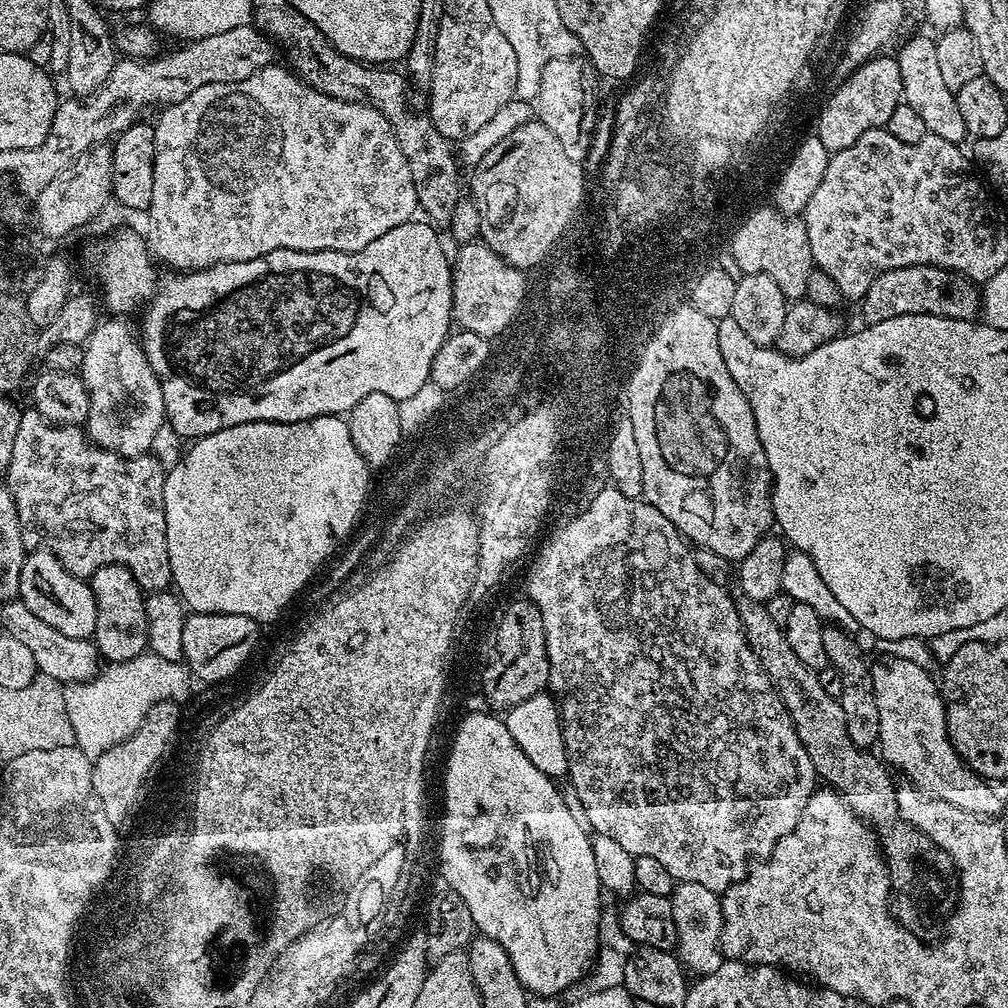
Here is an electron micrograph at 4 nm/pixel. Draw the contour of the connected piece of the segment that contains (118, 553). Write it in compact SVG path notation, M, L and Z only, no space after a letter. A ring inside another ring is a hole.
M24 410L6 469L6 486L14 498L14 506L18 506L25 549L54 554L70 574L81 578L91 578L102 566L126 566L138 586L149 594L163 592L172 584L166 546L165 475L166 469L151 454L119 456L92 443L79 427L51 424L35 410Z

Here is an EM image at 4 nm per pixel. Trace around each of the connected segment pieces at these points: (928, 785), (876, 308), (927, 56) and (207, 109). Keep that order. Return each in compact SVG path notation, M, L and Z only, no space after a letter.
M885 655L882 661L884 672L873 671L872 685L874 702L878 702L878 748L881 748L883 759L893 769L901 768L921 792L976 816L995 817L1000 811L1002 797L954 750L948 736L946 710L937 677L904 658Z
M906 266L878 274L878 278L870 282L870 290L866 290L864 297L858 301L858 308L864 315L865 325L910 314L970 320L981 311L981 293L972 288L975 288L973 281L959 276L957 272L934 266Z
M930 35L916 36L913 40L905 39L899 45L898 59L902 70L902 86L904 87L903 103L909 104L926 122L929 133L938 138L946 138L946 142L960 144L968 136L966 122L962 122L962 113L958 110L956 93L946 86L938 67L938 50L935 39Z
M269 66L260 68L250 78L242 78L242 82L222 82L214 86L198 86L198 90L194 90L194 94L190 94L186 98L182 98L182 102L167 105L163 109L164 112L160 116L160 121L155 121L156 140L154 142L154 194L150 198L150 206L146 210L148 216L148 232L146 231L146 243L149 252L161 265L169 264L169 269L176 272L195 272L201 268L209 268L215 264L225 264L226 262L250 262L254 258L262 258L266 254L270 254L274 250L294 250L295 252L360 252L362 246L370 246L370 242L374 242L374 238L382 238L382 234L386 234L386 230L394 230L394 226L402 226L408 223L417 215L418 205L416 203L416 191L414 190L414 178L410 178L410 166L406 162L406 158L402 154L402 150L398 146L398 142L392 133L390 122L382 115L377 108L373 108L367 102L359 102L355 104L352 98L339 100L333 96L319 92L317 88L311 88L309 84L304 83L299 76L293 74L287 67L276 68L277 66Z

